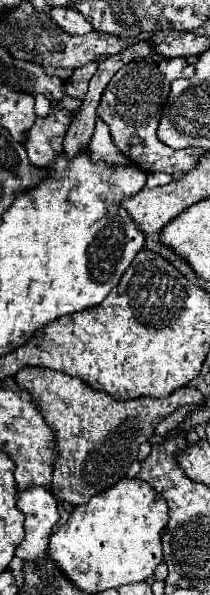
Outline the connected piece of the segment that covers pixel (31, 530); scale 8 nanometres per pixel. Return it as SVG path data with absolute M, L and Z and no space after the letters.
M30 487L26 491L18 491L18 507L26 515L26 535L22 543L16 547L16 555L20 559L34 561L34 557L42 557L42 553L46 553L52 527L60 519L56 499L48 489Z

